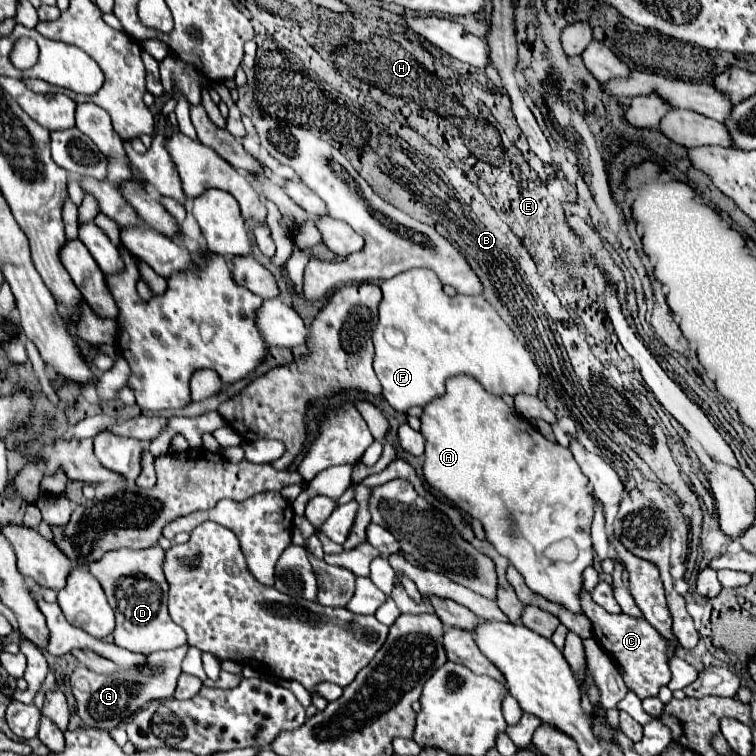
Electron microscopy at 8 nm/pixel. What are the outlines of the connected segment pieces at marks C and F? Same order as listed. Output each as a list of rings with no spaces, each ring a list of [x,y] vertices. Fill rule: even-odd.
[[[588,566],[582,574],[582,610],[584,614],[594,622],[594,638],[600,642],[600,646],[624,668],[624,682],[630,690],[634,690],[640,698],[656,696],[660,686],[670,682],[670,668],[668,668],[668,646],[662,640],[662,636],[644,620],[634,618],[626,614],[610,614],[602,606],[598,606],[594,600],[590,600],[590,590],[600,582],[598,572],[594,566]]]
[[[412,268],[390,280],[384,280],[380,288],[384,298],[378,306],[380,320],[374,330],[374,370],[382,384],[382,396],[394,410],[406,412],[412,406],[426,406],[432,398],[444,394],[444,382],[448,378],[462,374],[476,378],[484,390],[494,396],[538,392],[540,372],[532,362],[530,352],[520,344],[520,340],[506,326],[500,314],[486,302],[484,296],[456,294],[450,298],[444,294],[438,276],[424,268]]]

